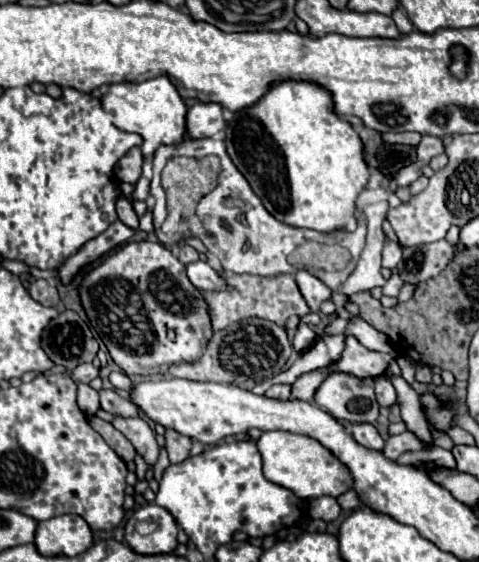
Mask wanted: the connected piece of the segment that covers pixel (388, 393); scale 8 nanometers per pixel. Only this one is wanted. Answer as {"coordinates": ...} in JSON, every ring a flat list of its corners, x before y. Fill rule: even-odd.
{"coordinates":[[378,378,376,380,376,400,378,400,380,406,386,406,386,408,396,402,394,386,386,378]]}

